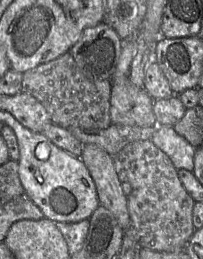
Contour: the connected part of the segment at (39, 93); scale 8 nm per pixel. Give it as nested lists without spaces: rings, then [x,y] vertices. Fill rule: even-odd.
[[[68,52],[48,63],[41,64],[23,74],[22,92],[35,97],[46,109],[53,124],[69,128],[73,126],[86,129],[105,129],[112,122],[110,118],[111,81],[93,79],[86,76],[77,66],[73,56]]]

